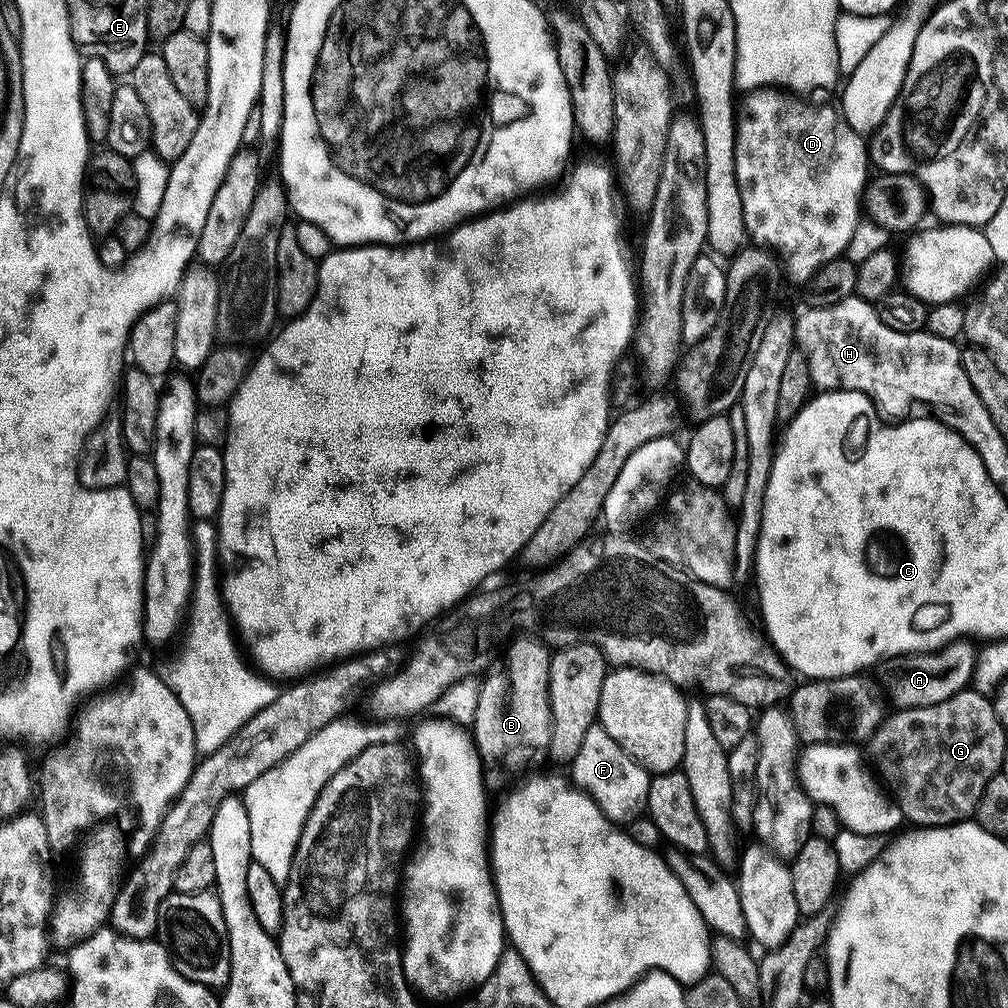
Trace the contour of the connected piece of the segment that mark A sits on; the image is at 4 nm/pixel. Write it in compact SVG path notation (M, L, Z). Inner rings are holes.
M961 638L952 640L934 652L917 652L887 661L884 684L888 687L889 698L896 703L895 707L903 710L934 706L965 691L972 684L972 676L976 673L978 648L972 644L975 643L971 639Z

